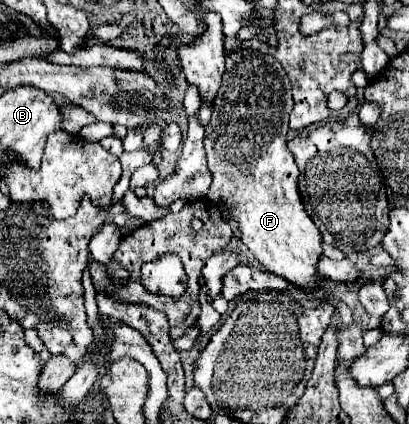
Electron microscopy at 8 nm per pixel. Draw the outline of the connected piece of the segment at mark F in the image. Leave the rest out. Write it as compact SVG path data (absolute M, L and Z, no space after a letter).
M237 47L225 53L225 73L221 85L227 85L227 89L223 87L219 95L215 95L209 131L211 135L217 135L217 149L205 149L209 171L213 175L207 199L229 209L239 225L243 243L269 273L281 275L299 289L313 289L321 279L315 267L319 257L323 255L321 233L305 211L303 197L299 195L297 187L299 169L291 151L287 149L289 113L293 109L291 83L287 79L287 73L281 71L277 59L261 59L261 53L255 49Z

